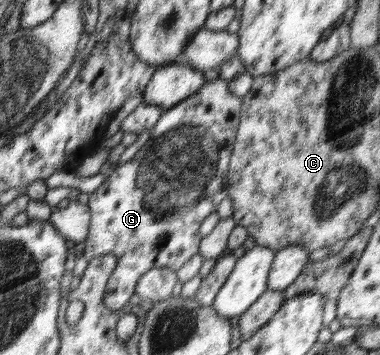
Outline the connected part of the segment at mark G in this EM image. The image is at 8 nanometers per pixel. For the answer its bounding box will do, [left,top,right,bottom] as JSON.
[74,79,242,310]

